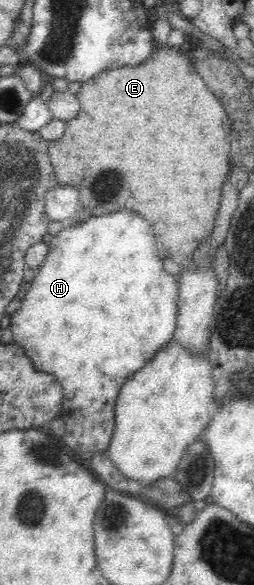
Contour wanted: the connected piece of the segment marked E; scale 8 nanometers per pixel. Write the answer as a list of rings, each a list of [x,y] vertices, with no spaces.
[[[153,40],[150,55],[147,55],[141,63],[123,65],[121,67],[109,67],[101,71],[93,78],[81,83],[79,92],[76,94],[80,107],[77,116],[65,121],[66,127],[63,134],[55,140],[48,142],[50,161],[58,182],[61,186],[73,186],[79,190],[80,204],[89,208],[93,214],[107,214],[119,208],[129,208],[139,212],[147,222],[151,224],[151,232],[157,236],[156,249],[161,259],[177,254],[177,259],[189,257],[197,250],[199,242],[207,236],[211,237],[215,224],[215,217],[220,208],[221,187],[228,180],[229,172],[233,167],[230,162],[230,120],[224,111],[220,100],[208,89],[201,77],[195,70],[189,48],[177,48],[168,43],[157,43]]]

